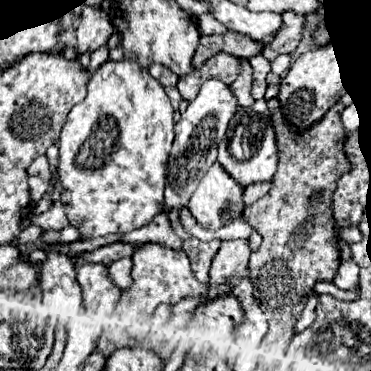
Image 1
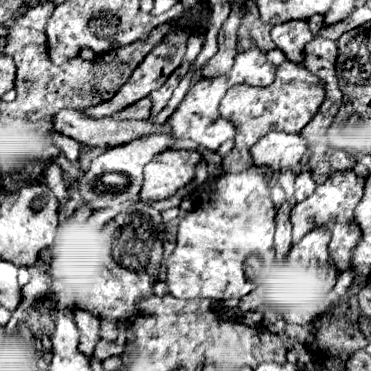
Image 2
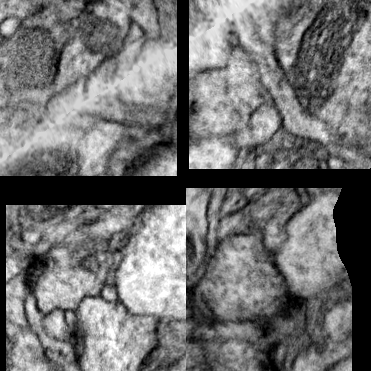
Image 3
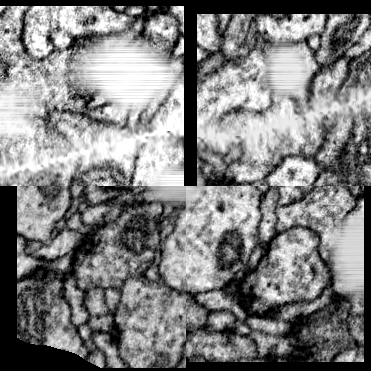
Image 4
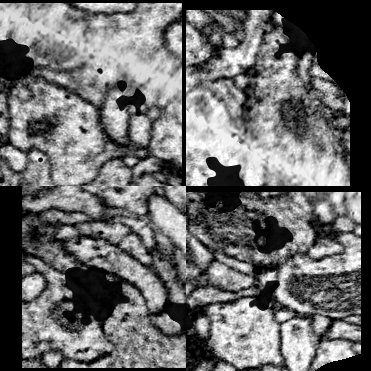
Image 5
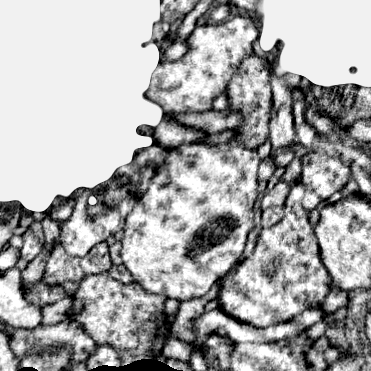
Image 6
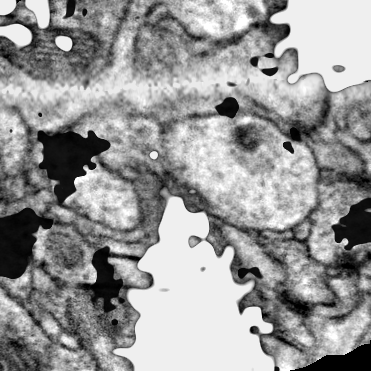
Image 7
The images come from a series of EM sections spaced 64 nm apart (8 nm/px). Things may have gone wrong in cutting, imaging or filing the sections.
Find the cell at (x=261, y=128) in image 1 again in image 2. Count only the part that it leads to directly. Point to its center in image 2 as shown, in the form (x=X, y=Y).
(x=115, y=177)

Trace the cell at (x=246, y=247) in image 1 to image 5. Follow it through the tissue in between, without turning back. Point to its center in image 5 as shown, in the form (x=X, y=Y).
(x=132, y=244)

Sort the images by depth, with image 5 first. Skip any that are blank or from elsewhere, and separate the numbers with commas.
5, 2, 4, 3, 7, 6, 1

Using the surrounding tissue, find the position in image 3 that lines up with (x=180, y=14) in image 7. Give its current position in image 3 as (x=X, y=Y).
(x=310, y=213)

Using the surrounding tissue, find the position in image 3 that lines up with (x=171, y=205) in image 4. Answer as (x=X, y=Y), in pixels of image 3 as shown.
(x=131, y=223)

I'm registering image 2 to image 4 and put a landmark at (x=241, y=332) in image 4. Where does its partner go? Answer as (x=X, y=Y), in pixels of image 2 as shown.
(x=266, y=334)

